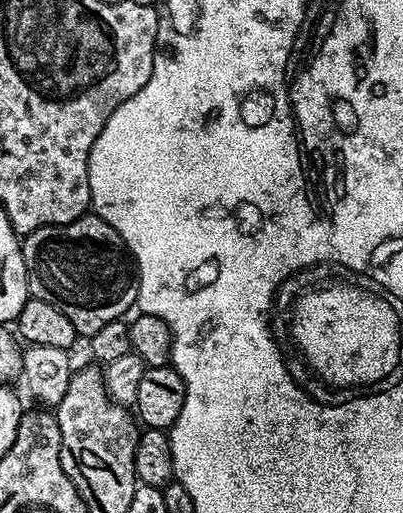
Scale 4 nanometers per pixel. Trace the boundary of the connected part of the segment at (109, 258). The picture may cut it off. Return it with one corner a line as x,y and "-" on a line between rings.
88,213
60,227
42,227
22,240
23,260
27,270
27,289
32,299
49,301
57,305
69,321
73,321
76,336
90,337
110,322
122,320
130,307
139,302
139,272
125,241
99,215

